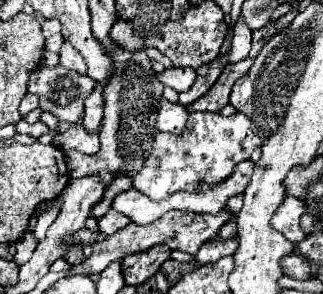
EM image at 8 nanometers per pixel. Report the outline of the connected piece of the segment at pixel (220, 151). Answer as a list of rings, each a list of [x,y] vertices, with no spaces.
[[[192,112],[188,116],[188,126],[184,130],[184,134],[174,136],[174,134],[164,134],[164,132],[156,132],[154,136],[154,150],[146,154],[144,158],[144,170],[140,170],[132,182],[134,188],[140,190],[142,194],[146,194],[152,200],[164,200],[168,198],[168,194],[172,192],[180,192],[180,190],[194,190],[198,186],[198,182],[220,182],[224,180],[238,162],[248,160],[252,150],[256,146],[262,146],[262,140],[252,132],[250,128],[250,120],[238,112],[234,116],[224,118],[218,112]]]

